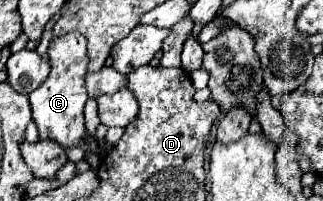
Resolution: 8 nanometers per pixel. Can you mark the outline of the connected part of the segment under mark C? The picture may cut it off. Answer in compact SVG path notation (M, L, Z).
M78 32L64 34L52 42L50 50L50 76L42 86L38 86L28 98L32 106L32 116L40 132L40 140L54 140L64 148L80 146L86 142L86 126L84 126L84 104L88 100L86 94L86 38Z

